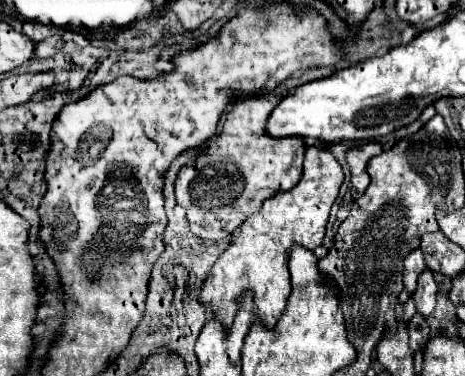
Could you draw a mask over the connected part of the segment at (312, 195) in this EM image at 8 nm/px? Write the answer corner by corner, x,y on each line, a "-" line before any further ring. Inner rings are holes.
325,145
307,147
301,181
291,191
277,193
275,197
267,199
259,213
251,215
251,219
245,219
237,237
211,267
209,277
203,283
203,291
199,295
199,301
211,309
213,317
225,329
231,327
237,315
239,297
243,295
243,291
253,293
253,313
261,319
261,323
267,329
271,329
277,323
291,295
291,281
287,269
289,251
293,243
309,251
323,243
329,211
339,195
341,183
341,165
335,161
329,149

